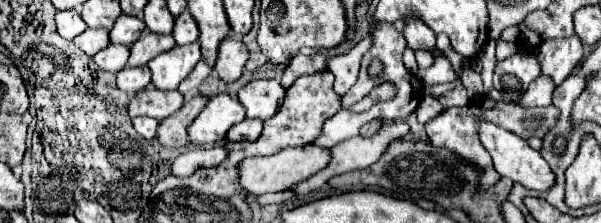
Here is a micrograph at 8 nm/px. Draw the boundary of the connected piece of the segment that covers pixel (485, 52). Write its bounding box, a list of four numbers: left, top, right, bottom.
[479,38,509,102]

